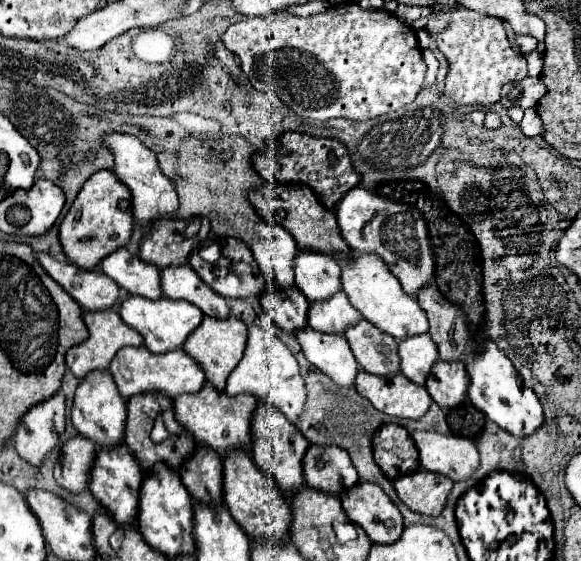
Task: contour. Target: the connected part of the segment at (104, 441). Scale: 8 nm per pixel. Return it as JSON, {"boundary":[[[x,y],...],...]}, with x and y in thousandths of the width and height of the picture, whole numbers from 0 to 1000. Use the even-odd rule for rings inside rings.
{"boundary":[[[160,663],[139,677],[139,684],[129,699],[129,720],[122,731],[122,749],[126,749],[133,774],[157,784],[174,802],[188,802],[194,795],[212,791],[219,724],[215,724],[215,717],[208,717],[201,688],[194,684],[194,674],[184,663]]]}

